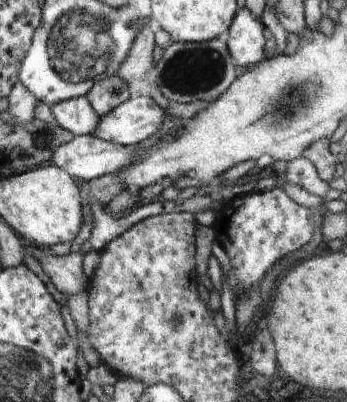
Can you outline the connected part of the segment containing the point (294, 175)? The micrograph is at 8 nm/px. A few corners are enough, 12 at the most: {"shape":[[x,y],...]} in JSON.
{"shape":[[304,156],[289,161],[283,174],[317,196],[331,189]]}

